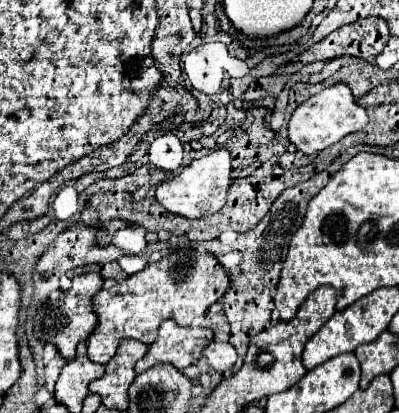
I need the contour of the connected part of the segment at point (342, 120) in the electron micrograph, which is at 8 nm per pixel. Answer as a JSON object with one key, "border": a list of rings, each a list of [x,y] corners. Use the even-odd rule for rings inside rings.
{"border":[[[335,84],[307,98],[301,106],[297,106],[287,124],[287,130],[289,140],[297,146],[297,150],[301,150],[303,154],[317,154],[323,148],[339,142],[343,136],[363,130],[365,124],[367,124],[367,110],[355,102],[351,90],[345,84]]]}

